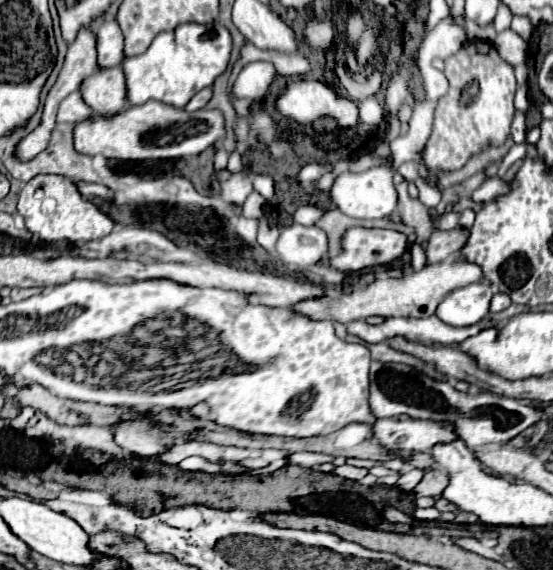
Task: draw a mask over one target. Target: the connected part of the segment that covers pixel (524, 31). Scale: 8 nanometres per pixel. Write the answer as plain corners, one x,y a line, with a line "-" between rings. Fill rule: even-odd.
514,17
514,19
512,19
512,29
514,29
524,41
528,41
534,25
532,25
532,21
530,21
528,17

